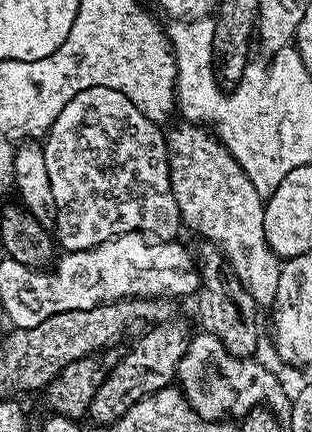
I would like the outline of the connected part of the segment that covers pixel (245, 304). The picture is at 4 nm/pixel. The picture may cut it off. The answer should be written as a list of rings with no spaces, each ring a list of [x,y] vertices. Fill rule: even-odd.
[[[205,240],[200,243],[201,255],[195,258],[199,267],[199,285],[195,291],[197,314],[208,333],[213,334],[225,345],[229,354],[237,358],[252,359],[261,342],[261,326],[257,323],[259,307],[256,300],[233,271],[231,264],[221,252],[221,247]]]

